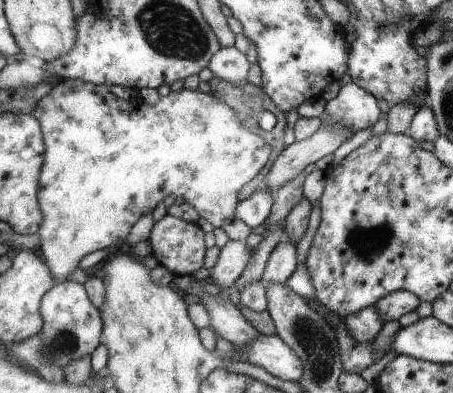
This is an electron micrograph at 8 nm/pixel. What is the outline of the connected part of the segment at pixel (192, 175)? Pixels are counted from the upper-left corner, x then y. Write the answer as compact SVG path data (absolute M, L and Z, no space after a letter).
M68 78L67 80L62 79L60 83L56 84L50 90L50 93L36 104L31 114L41 122L41 130L45 140L45 163L44 167L40 169L41 177L38 193L39 205L43 211L43 224L38 231L41 239L39 246L42 255L46 257L45 264L49 266L56 284L68 280L68 275L76 271L78 263L88 253L126 239L132 225L138 221L139 217L152 214L156 205L170 193L176 195L177 201L190 203L194 209L197 209L202 218L207 219L213 229L217 227L224 229L230 240L246 242L248 235L253 232L252 228L246 225L246 222L240 221L237 217L236 209L238 203L240 203L238 201L238 191L248 181L254 179L260 173L260 169L268 163L272 147L263 137L250 132L242 113L232 110L212 94L202 93L198 89L183 88L181 91L171 91L168 95L162 96L154 105L150 105L138 96L130 98L128 101L118 98L112 95L106 85L96 85L81 79Z

